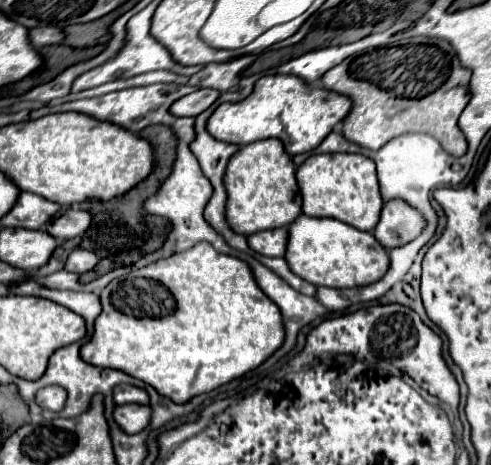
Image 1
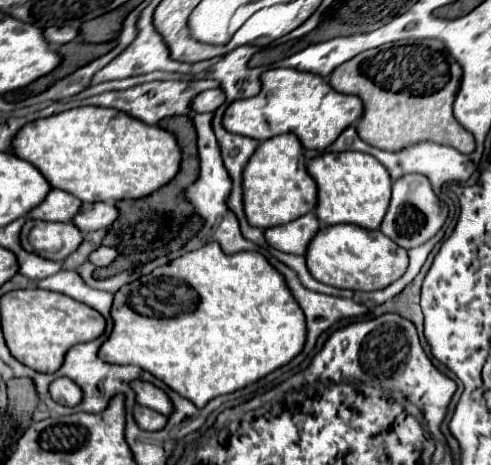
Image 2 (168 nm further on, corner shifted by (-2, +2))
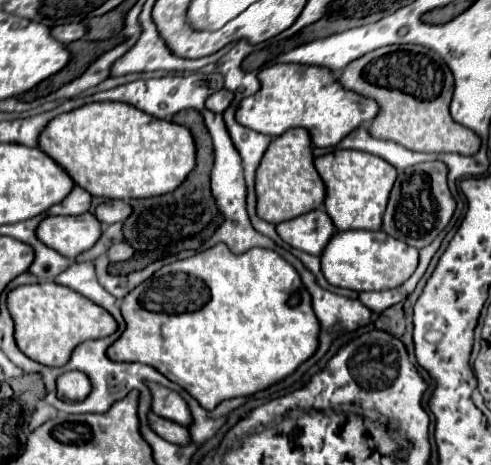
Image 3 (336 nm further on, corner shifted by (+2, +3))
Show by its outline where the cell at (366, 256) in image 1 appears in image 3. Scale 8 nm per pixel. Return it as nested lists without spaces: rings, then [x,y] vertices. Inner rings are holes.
[[[338,231],[320,255],[320,267],[330,285],[354,291],[382,291],[402,285],[418,265],[418,249],[384,231]]]

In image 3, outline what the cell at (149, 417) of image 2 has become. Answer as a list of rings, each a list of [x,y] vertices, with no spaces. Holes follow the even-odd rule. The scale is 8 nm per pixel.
[[[154,413],[148,415],[148,425],[152,427],[152,431],[154,431],[156,435],[168,439],[170,443],[186,445],[186,443],[190,441],[186,427],[182,427],[182,425],[178,425],[178,423],[172,423],[172,421],[168,421],[168,419],[162,419],[162,417],[154,415]]]

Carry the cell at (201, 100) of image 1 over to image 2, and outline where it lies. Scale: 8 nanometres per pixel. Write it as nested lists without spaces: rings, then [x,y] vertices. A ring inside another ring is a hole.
[[[220,88],[218,90],[206,90],[192,100],[192,108],[196,112],[216,112],[224,104],[224,100],[226,100],[226,96]]]

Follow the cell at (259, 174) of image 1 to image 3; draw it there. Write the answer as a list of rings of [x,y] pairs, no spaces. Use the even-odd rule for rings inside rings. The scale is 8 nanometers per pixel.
[[[288,129],[284,135],[274,137],[256,169],[256,213],[268,223],[282,223],[322,209],[324,183],[314,169],[312,143],[306,129]]]

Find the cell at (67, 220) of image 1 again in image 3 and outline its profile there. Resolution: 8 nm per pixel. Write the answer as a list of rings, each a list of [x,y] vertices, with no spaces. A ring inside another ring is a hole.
[[[104,201],[94,209],[94,215],[102,225],[112,225],[124,221],[130,215],[130,205],[126,201]]]

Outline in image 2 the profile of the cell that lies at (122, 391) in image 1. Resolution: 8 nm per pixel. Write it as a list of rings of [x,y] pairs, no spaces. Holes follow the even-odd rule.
[[[136,380],[136,382],[132,382],[132,388],[136,392],[138,404],[148,406],[148,408],[164,414],[164,416],[172,414],[172,402],[170,402],[168,394],[164,390],[160,390],[158,386],[144,382],[144,380]]]

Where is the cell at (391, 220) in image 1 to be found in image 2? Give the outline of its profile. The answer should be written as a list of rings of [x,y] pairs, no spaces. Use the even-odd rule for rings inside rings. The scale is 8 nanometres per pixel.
[[[406,174],[404,178],[398,178],[392,186],[390,206],[382,220],[380,230],[388,238],[392,238],[398,246],[410,250],[436,236],[446,218],[448,218],[448,206],[434,194],[430,180],[424,174]]]

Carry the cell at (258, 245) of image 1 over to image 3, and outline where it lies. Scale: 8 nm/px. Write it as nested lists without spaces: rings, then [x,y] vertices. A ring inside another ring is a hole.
[[[316,209],[296,219],[278,223],[276,231],[280,239],[290,247],[306,251],[310,255],[320,255],[336,229],[330,217],[322,209]]]

